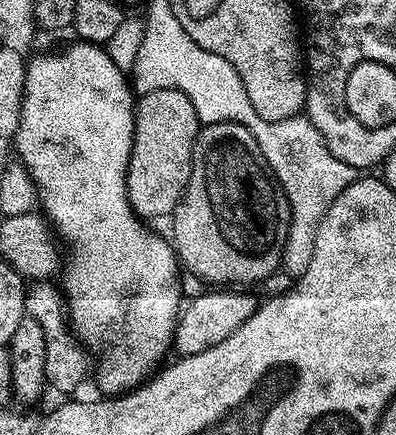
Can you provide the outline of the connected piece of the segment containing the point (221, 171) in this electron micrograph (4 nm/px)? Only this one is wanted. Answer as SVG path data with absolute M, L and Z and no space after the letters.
M209 123L201 126L198 137L194 141L194 153L192 154L192 168L190 169L190 181L186 185L184 195L180 198L180 204L170 216L172 222L172 235L170 242L176 252L177 260L185 272L190 271L200 279L205 279L208 285L248 285L244 283L260 283L268 279L282 267L284 246L288 236L288 223L290 222L290 209L288 199L284 191L278 186L268 162L262 157L262 149L258 149L258 142L242 125L234 123Z

